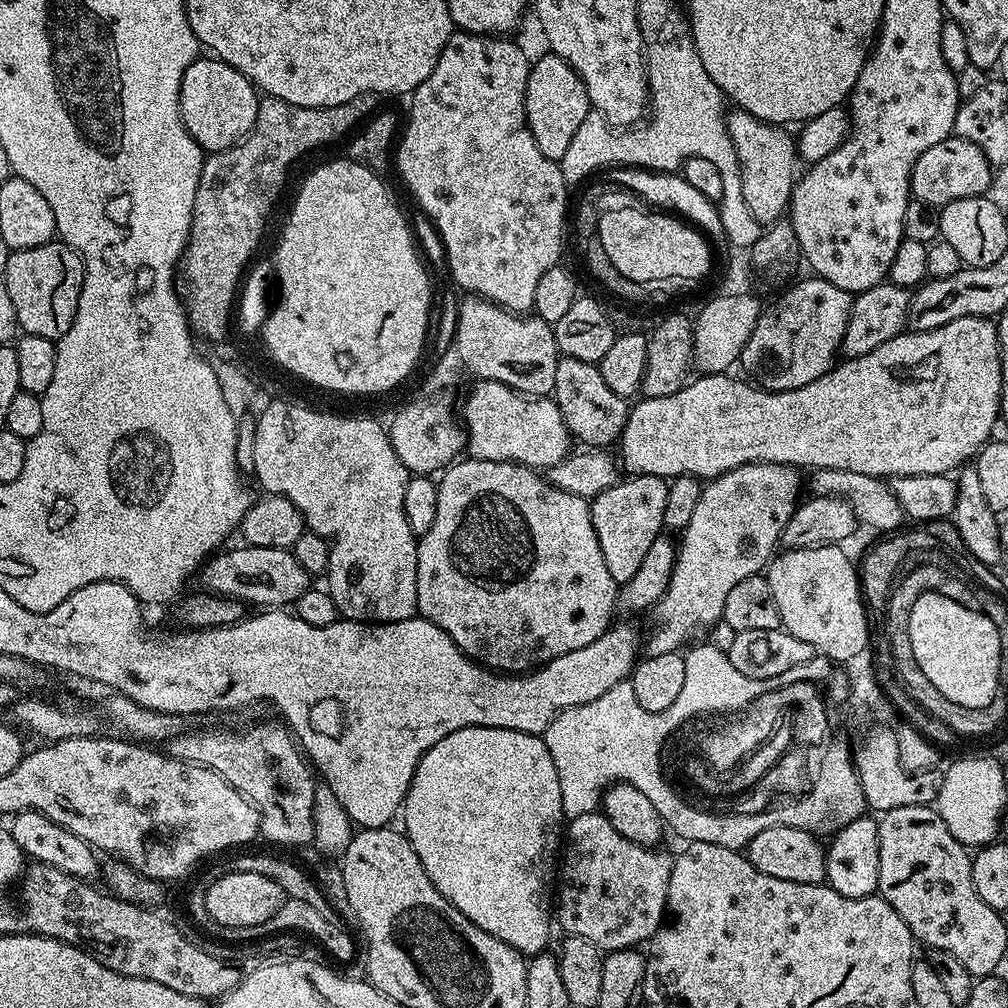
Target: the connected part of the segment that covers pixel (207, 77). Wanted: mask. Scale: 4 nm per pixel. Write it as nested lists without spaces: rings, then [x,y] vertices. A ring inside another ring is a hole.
[[[197,58],[190,66],[186,66],[186,74],[182,74],[180,113],[190,138],[194,138],[198,142],[198,146],[204,149],[205,153],[211,154],[234,146],[247,136],[256,121],[261,97],[258,95],[256,85],[252,81],[247,80],[241,72],[234,70],[234,66],[230,66],[225,60],[204,59]]]

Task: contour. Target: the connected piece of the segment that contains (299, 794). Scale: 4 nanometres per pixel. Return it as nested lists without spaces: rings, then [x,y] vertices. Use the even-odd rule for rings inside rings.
[[[283,723],[277,724],[256,724],[253,728],[240,728],[235,732],[232,728],[200,728],[197,732],[184,732],[184,730],[177,731],[176,735],[171,737],[166,744],[167,755],[174,757],[176,760],[185,760],[191,764],[200,764],[203,768],[214,770],[218,774],[222,774],[224,781],[230,786],[234,786],[245,798],[251,800],[252,805],[256,807],[257,812],[260,813],[260,830],[259,835],[265,836],[272,844],[309,844],[313,843],[316,835],[316,824],[312,820],[312,811],[316,809],[316,794],[318,785],[312,781],[312,774],[308,770],[310,768],[309,761],[306,759],[303,751],[298,747],[297,741],[294,739],[291,731]]]

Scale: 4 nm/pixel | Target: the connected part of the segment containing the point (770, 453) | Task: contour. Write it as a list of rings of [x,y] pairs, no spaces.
[[[986,316],[954,318],[954,322],[946,322],[946,326],[938,326],[929,332],[905,331],[901,335],[890,338],[890,342],[882,342],[878,350],[870,350],[870,354],[841,359],[830,371],[822,374],[822,378],[801,388],[785,392],[767,390],[755,392],[750,385],[735,380],[732,374],[700,374],[697,377],[697,380],[689,379],[684,387],[674,394],[666,394],[666,398],[640,398],[635,401],[637,404],[631,405],[628,421],[618,441],[618,449],[620,448],[618,460],[625,473],[665,478],[682,475],[715,478],[743,464],[791,464],[801,469],[808,468],[807,470],[817,468],[854,470],[854,474],[870,474],[881,478],[909,476],[910,474],[947,476],[955,473],[961,466],[967,465],[976,453],[993,439],[995,432],[992,431],[995,430],[1000,420],[1000,387],[1002,386],[1000,339],[996,333],[996,324]]]

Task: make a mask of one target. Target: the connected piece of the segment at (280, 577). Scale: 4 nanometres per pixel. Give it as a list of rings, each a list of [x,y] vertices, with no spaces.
[[[262,546],[239,547],[217,551],[199,569],[198,580],[204,583],[201,585],[213,596],[228,596],[245,606],[260,604],[256,606],[264,610],[280,610],[295,605],[296,599],[310,587],[308,572],[298,566],[298,558],[294,558],[291,550]]]

